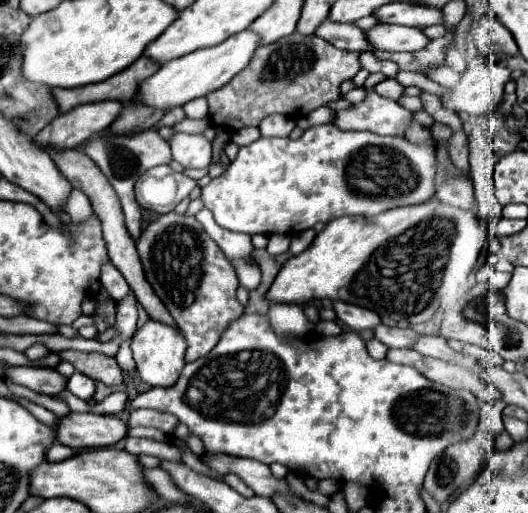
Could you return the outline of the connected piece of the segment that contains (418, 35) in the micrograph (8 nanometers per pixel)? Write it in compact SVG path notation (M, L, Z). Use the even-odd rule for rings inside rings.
M382 23L366 31L366 35L378 51L420 51L430 43L430 39L422 33L422 29L402 25Z

